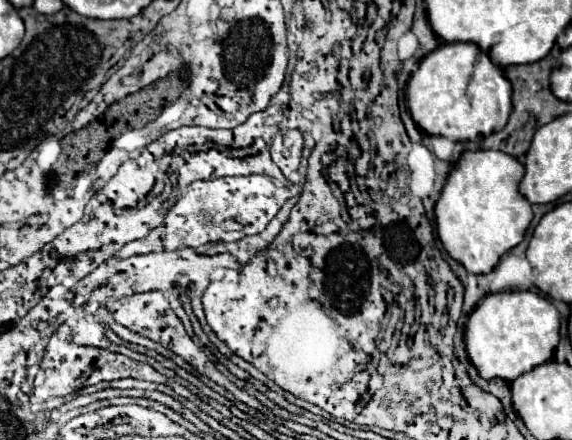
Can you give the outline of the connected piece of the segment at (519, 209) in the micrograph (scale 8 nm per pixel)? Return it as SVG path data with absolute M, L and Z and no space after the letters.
M465 151L455 163L435 205L437 235L445 251L473 275L489 273L499 257L519 245L533 219L531 203L519 193L525 167L503 151Z

